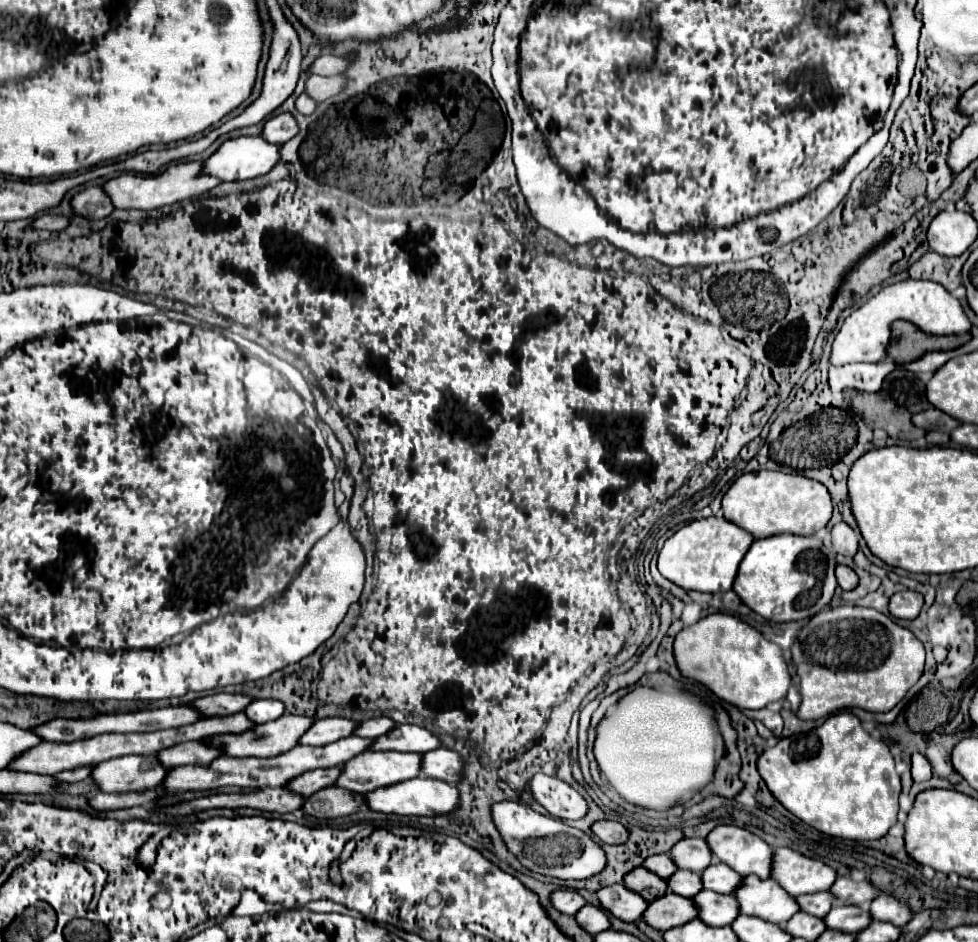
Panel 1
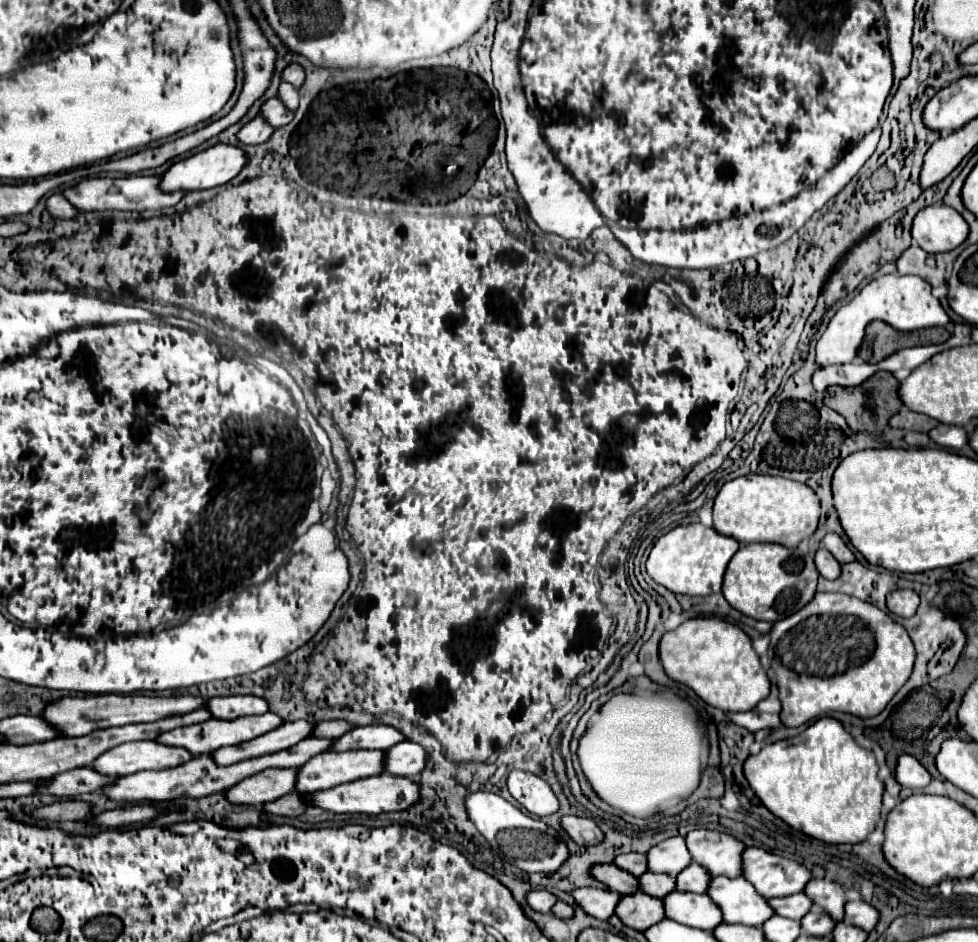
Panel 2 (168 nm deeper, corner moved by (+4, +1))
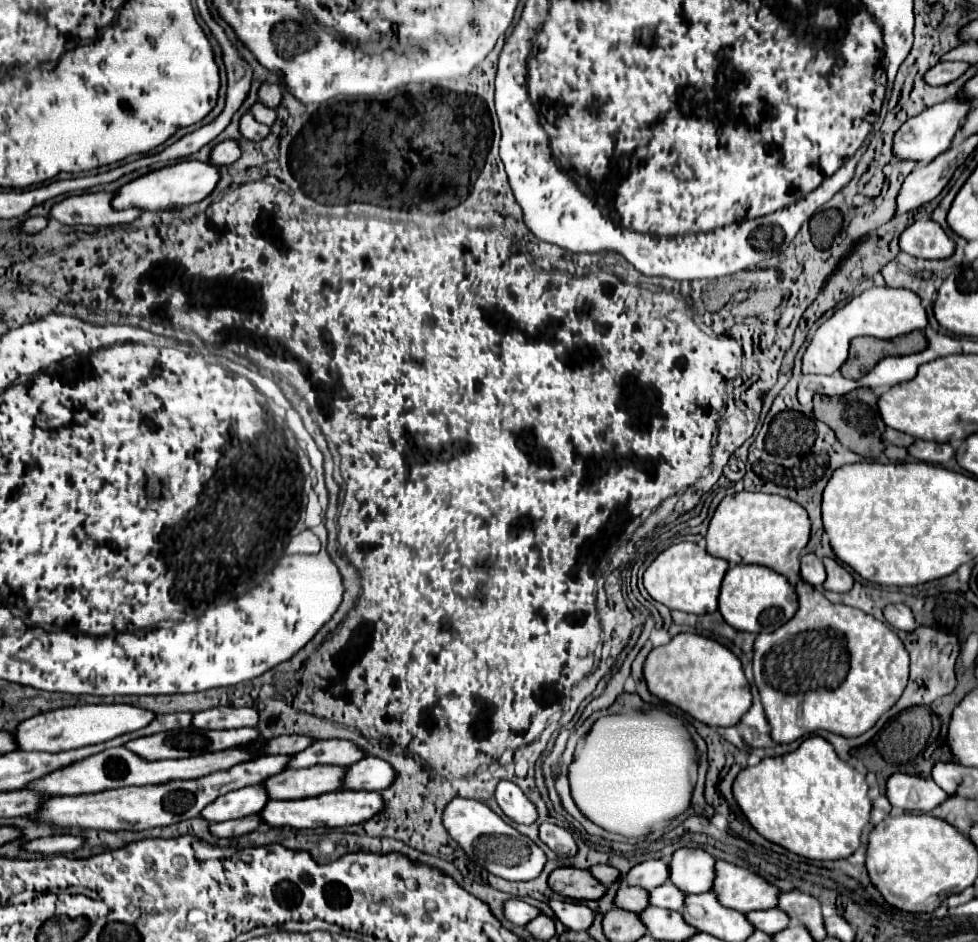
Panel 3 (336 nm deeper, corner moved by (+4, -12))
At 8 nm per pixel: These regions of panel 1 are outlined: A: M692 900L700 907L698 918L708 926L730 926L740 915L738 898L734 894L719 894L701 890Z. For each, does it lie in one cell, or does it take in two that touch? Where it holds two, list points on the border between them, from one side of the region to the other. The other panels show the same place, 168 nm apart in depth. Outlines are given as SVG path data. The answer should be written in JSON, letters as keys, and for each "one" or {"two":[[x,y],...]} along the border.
{"A":"one"}

